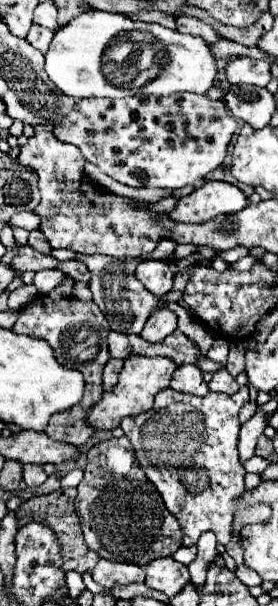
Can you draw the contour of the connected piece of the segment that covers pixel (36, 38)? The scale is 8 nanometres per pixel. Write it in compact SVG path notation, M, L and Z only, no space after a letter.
M33 25L31 31L27 33L27 41L29 41L35 49L39 49L41 53L45 53L45 49L49 47L49 41L51 41L51 39L53 39L53 31L49 31L49 29L41 27L41 25Z

